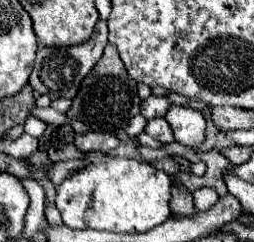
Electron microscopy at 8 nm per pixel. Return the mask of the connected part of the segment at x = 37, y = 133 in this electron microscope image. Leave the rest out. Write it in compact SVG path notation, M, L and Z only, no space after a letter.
M30 117L30 119L28 119L28 123L24 125L24 131L26 131L28 135L32 135L32 137L38 137L38 139L40 139L40 137L42 137L42 133L46 131L46 127L48 127L48 125L46 125L44 121L40 121L40 119L36 119L36 117Z

